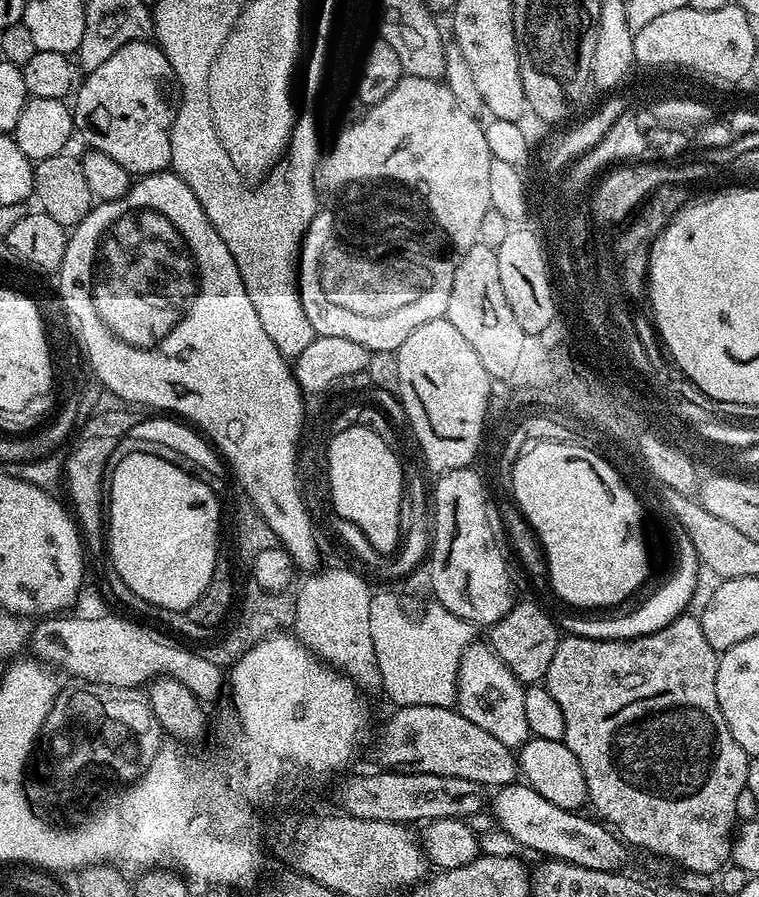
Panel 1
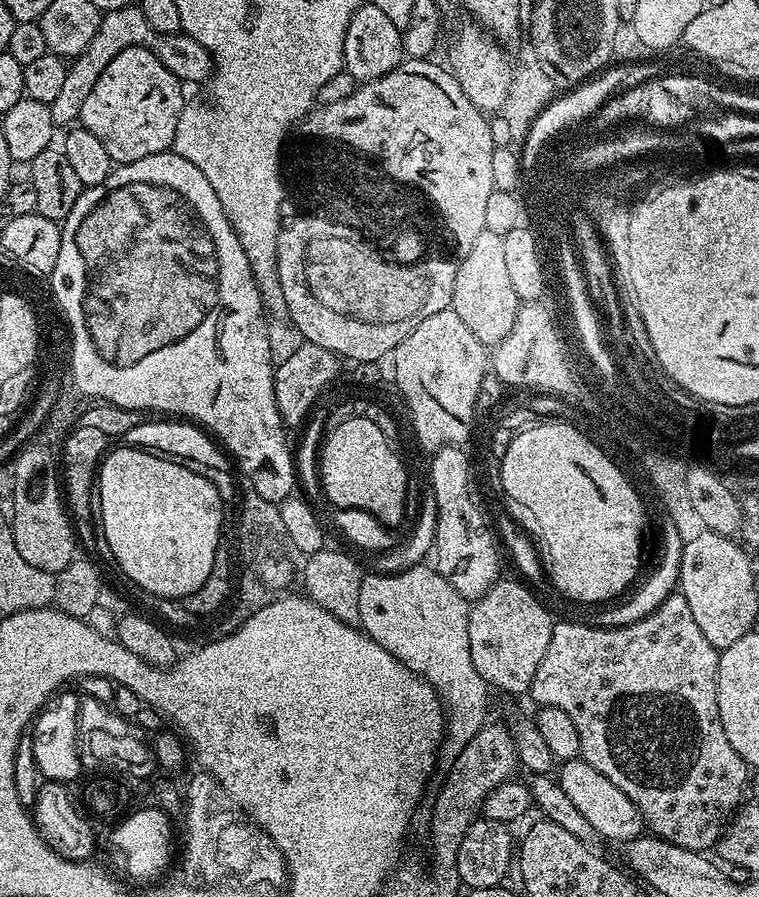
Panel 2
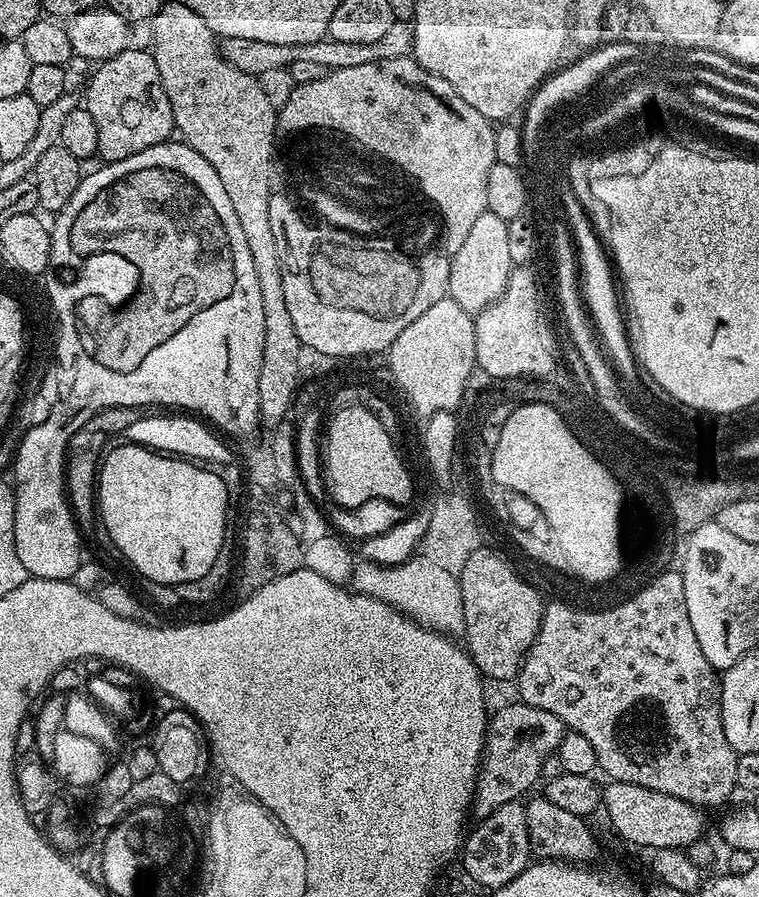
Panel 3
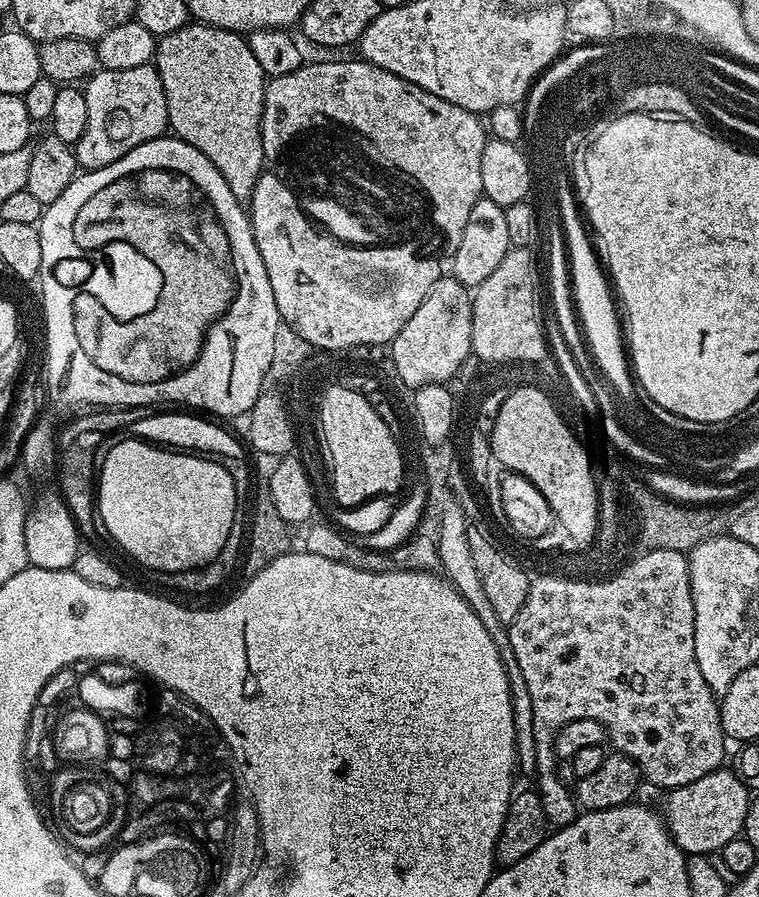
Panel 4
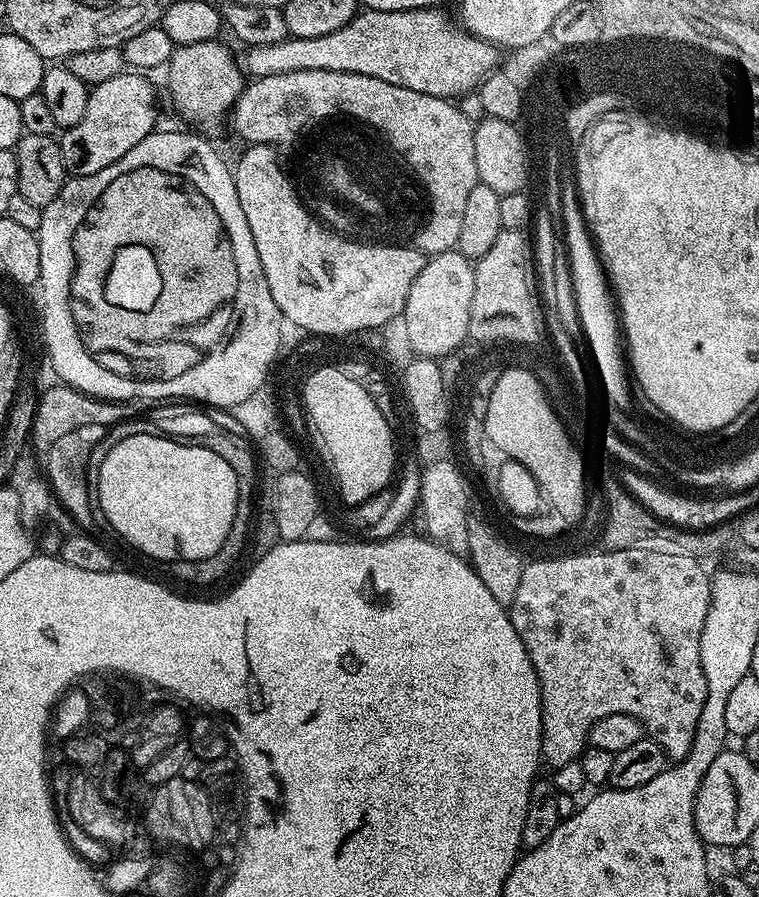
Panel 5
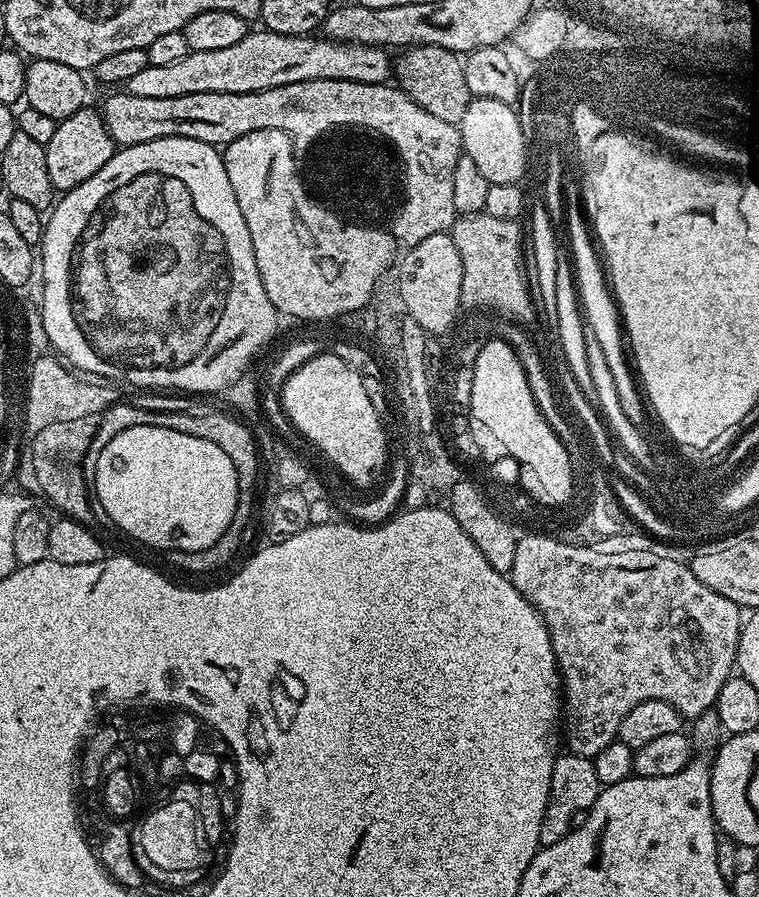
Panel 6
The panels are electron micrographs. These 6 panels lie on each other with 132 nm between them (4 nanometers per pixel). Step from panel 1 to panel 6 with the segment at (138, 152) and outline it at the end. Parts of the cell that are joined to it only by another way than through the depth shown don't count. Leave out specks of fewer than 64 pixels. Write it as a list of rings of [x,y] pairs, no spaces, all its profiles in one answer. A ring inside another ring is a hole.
[[[91,106],[79,108],[77,112],[70,114],[70,118],[57,123],[54,138],[50,138],[50,142],[44,145],[46,170],[50,170],[53,189],[63,194],[74,186],[86,182],[86,178],[98,174],[98,170],[102,170],[106,162],[110,162],[110,158],[117,150],[118,145],[112,141],[104,128],[101,113],[97,109],[95,112]]]

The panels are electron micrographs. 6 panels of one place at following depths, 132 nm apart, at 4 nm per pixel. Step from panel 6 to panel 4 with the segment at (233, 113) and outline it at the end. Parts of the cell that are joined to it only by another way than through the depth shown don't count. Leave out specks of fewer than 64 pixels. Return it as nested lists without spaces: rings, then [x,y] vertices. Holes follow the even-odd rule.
[[[363,58],[355,59],[324,60],[321,64],[305,62],[298,70],[285,76],[273,76],[265,83],[260,123],[265,161],[272,157],[272,152],[280,152],[280,144],[288,140],[288,132],[296,132],[300,124],[312,120],[312,112],[328,112],[328,116],[336,116],[336,120],[348,120],[348,124],[364,128],[364,132],[368,132],[368,136],[372,136],[372,140],[376,140],[376,144],[380,144],[400,168],[408,168],[412,176],[424,180],[424,188],[428,188],[432,200],[436,200],[436,216],[440,216],[440,224],[448,228],[452,244],[459,246],[466,230],[466,218],[470,218],[470,210],[474,210],[484,191],[482,150],[486,143],[486,128],[480,125],[481,117],[446,102],[446,98],[438,98],[438,94],[430,94],[406,82],[406,78],[398,78],[398,74],[392,74],[390,70],[382,70]]]

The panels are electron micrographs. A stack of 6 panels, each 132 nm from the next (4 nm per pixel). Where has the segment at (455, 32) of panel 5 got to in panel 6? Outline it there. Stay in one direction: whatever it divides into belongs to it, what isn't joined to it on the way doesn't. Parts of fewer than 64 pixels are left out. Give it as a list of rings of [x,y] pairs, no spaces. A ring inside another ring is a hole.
[[[267,30],[249,31],[242,42],[234,42],[234,46],[225,46],[222,50],[202,50],[189,52],[170,66],[154,66],[139,71],[126,83],[126,91],[138,98],[178,98],[182,94],[202,94],[217,92],[218,94],[246,94],[258,90],[270,90],[274,86],[290,86],[290,82],[306,82],[307,80],[357,80],[363,84],[383,84],[390,76],[389,53],[375,44],[353,44],[327,38],[307,36],[287,36]]]

